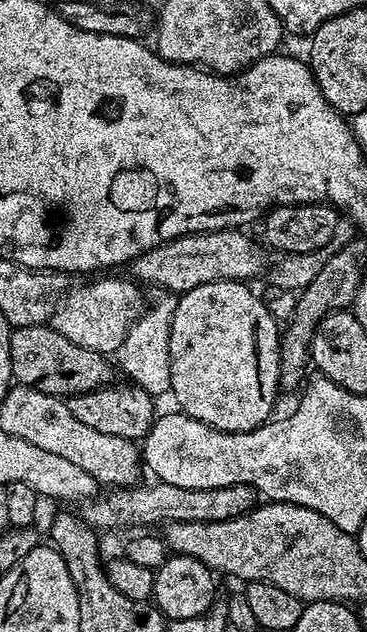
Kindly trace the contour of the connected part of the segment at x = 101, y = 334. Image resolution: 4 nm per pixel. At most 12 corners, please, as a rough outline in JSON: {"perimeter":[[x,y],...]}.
{"perimeter":[[124,279],[72,286],[54,331],[106,356],[145,310]]}

